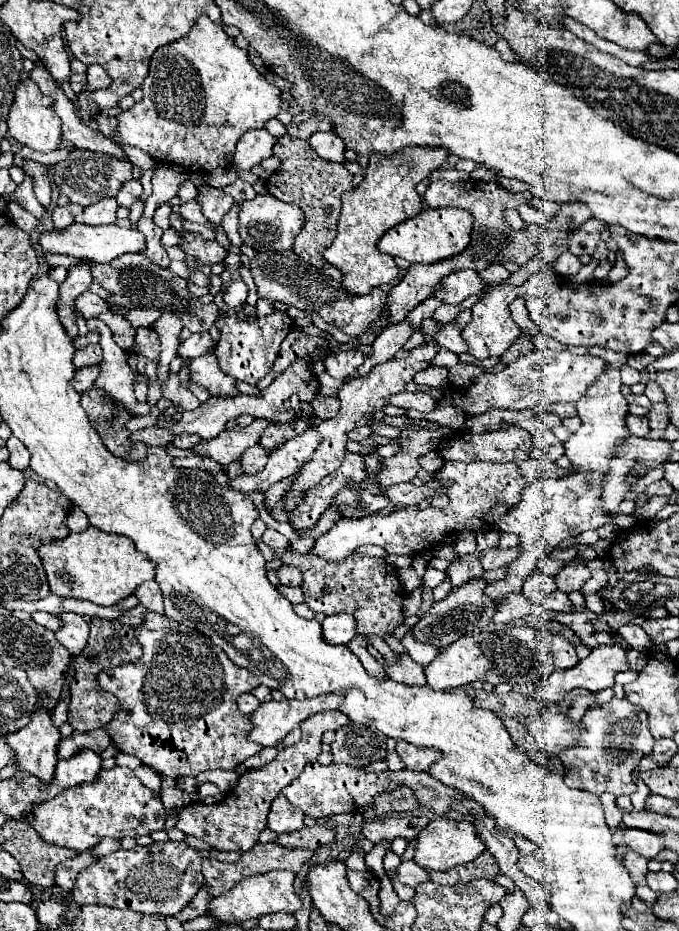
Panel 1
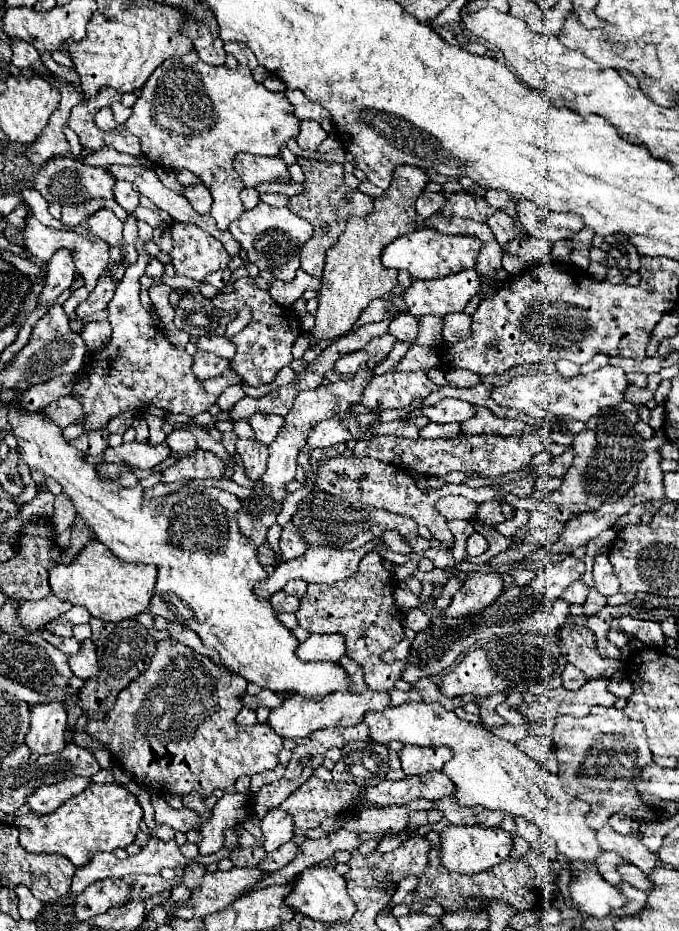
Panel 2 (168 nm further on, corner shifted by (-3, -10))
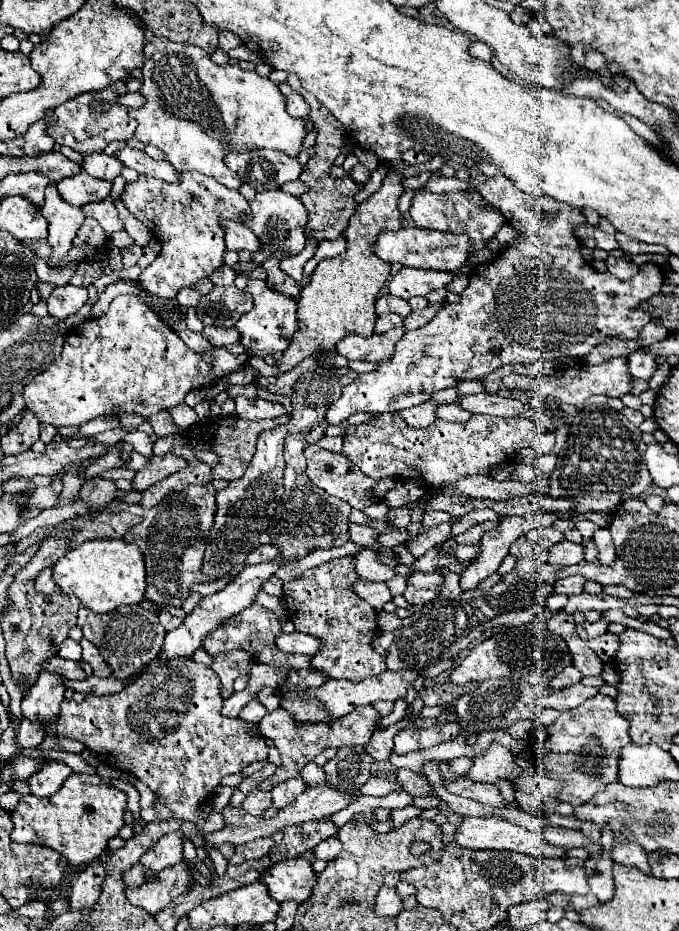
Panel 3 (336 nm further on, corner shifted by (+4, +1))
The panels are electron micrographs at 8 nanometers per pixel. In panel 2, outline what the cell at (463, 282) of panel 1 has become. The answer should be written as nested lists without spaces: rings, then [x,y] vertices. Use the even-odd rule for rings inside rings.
[[[476,269],[462,271],[456,275],[448,275],[444,279],[430,281],[412,281],[408,289],[404,289],[404,299],[408,305],[408,313],[436,315],[444,317],[446,313],[460,313],[468,305],[468,301],[480,291],[480,281]]]

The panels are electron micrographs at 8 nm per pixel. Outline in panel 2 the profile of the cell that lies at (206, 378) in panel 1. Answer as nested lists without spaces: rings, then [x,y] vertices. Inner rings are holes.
[[[198,351],[194,355],[194,365],[192,365],[192,371],[194,375],[198,377],[198,381],[204,381],[204,379],[212,379],[212,377],[218,377],[222,375],[224,371],[230,369],[230,363],[218,355],[212,355],[212,353],[204,353],[204,351]]]

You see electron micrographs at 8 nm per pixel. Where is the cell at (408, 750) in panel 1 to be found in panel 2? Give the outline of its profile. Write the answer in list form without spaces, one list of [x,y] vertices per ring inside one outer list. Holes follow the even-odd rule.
[[[406,745],[398,755],[406,775],[422,775],[434,769],[442,769],[444,763],[452,759],[452,751],[448,747],[430,749],[430,747]]]

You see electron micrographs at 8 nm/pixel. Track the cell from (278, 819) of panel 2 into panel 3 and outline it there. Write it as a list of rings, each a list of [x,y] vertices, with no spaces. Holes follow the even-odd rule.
[[[255,788],[245,796],[245,802],[241,808],[245,808],[253,816],[261,816],[271,806],[271,792],[263,792],[261,788]]]

